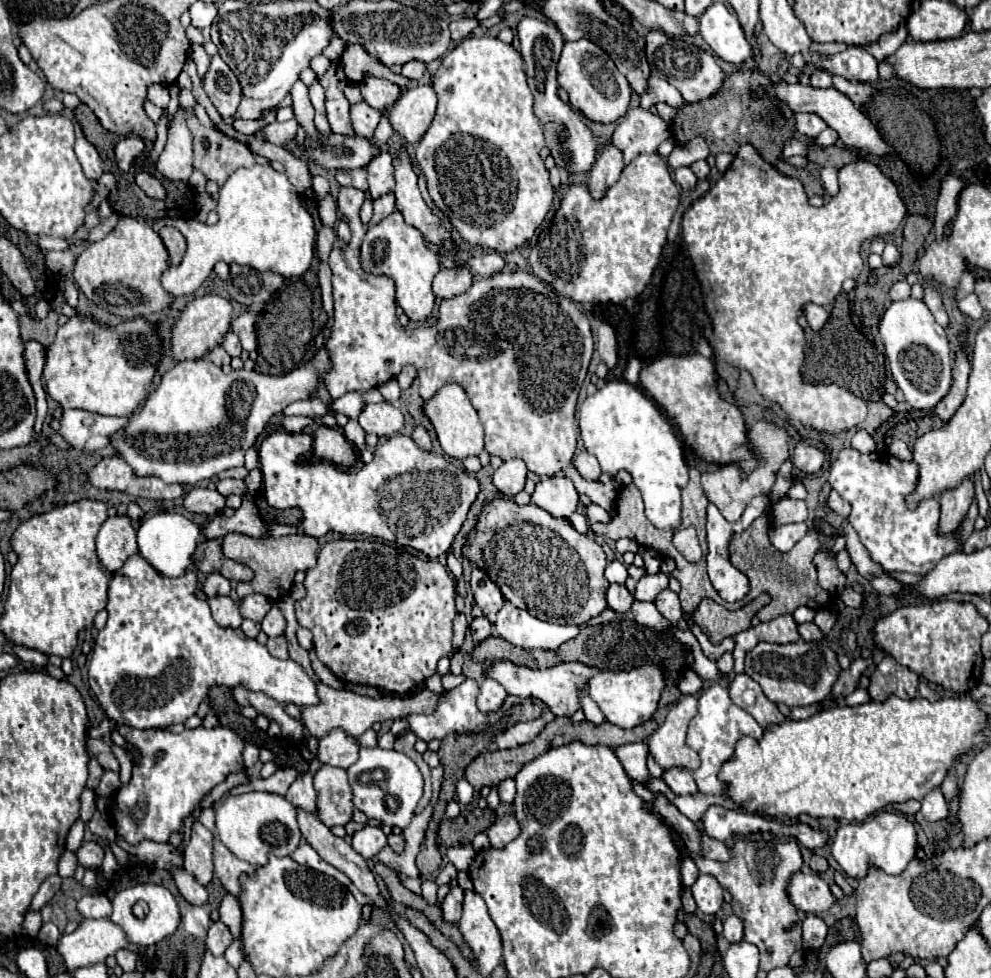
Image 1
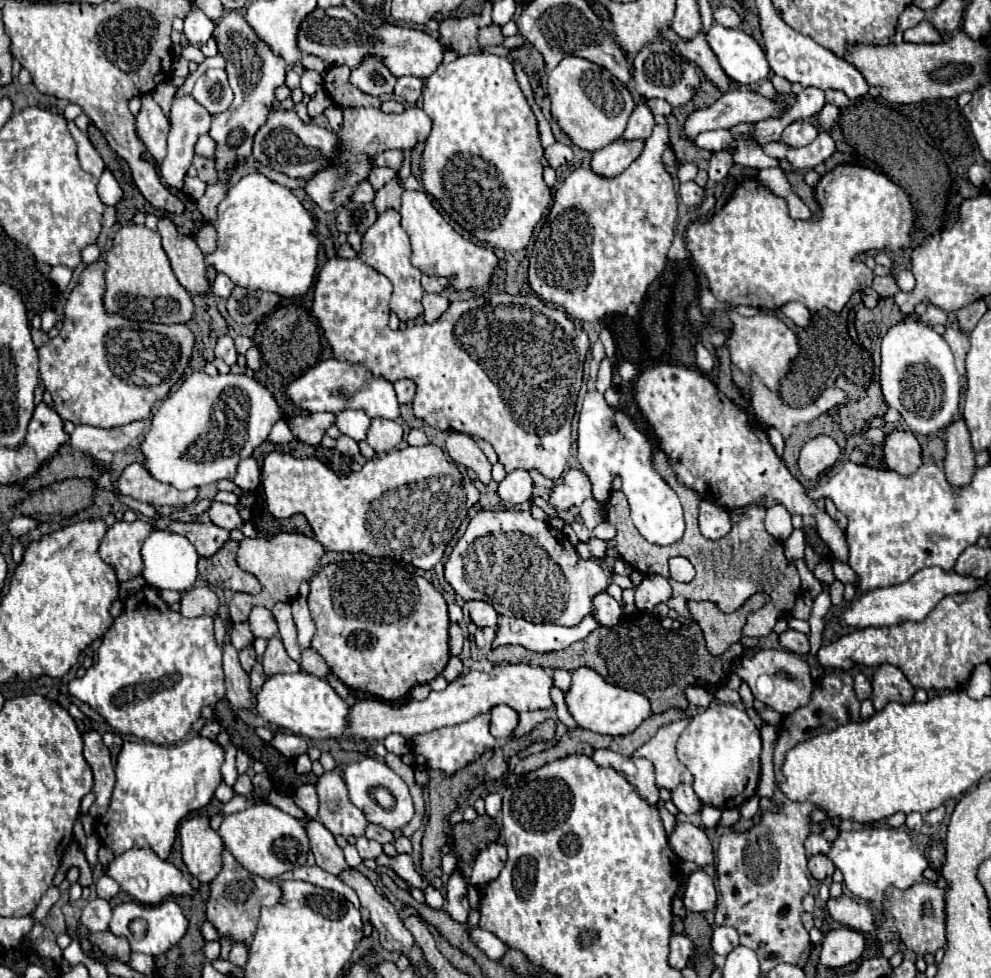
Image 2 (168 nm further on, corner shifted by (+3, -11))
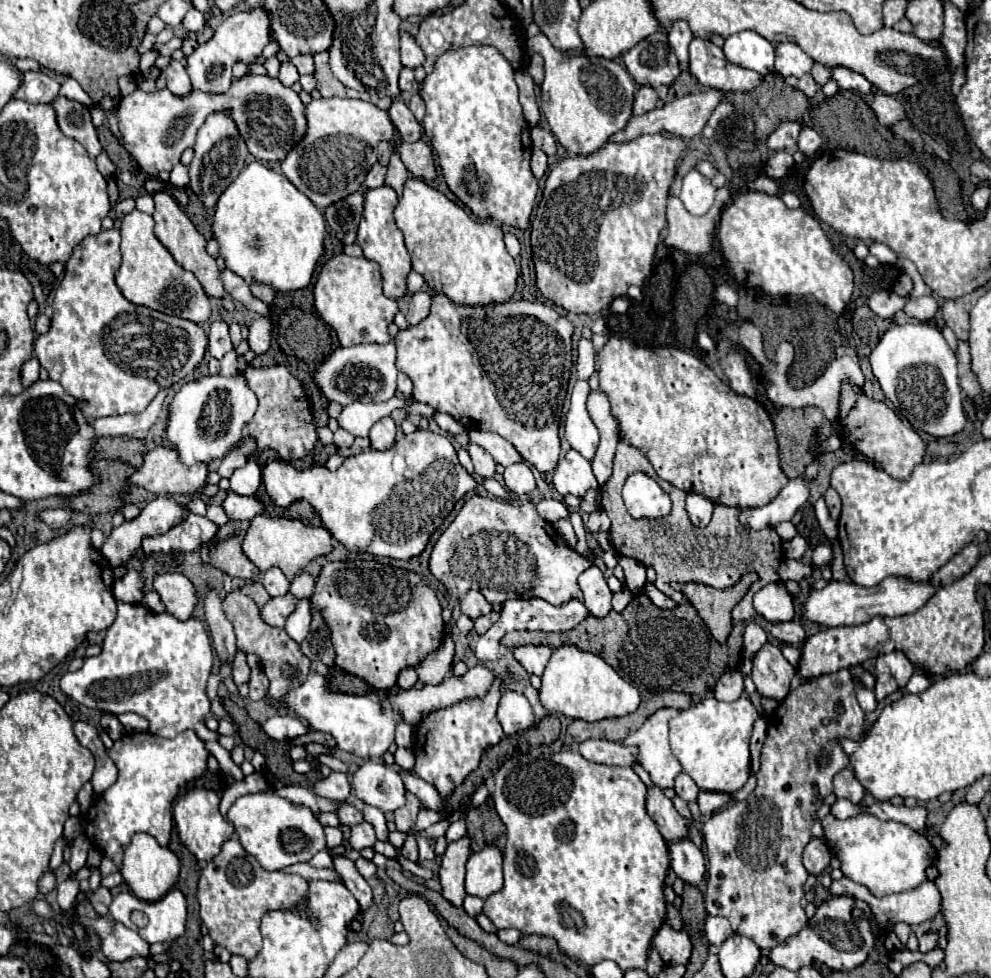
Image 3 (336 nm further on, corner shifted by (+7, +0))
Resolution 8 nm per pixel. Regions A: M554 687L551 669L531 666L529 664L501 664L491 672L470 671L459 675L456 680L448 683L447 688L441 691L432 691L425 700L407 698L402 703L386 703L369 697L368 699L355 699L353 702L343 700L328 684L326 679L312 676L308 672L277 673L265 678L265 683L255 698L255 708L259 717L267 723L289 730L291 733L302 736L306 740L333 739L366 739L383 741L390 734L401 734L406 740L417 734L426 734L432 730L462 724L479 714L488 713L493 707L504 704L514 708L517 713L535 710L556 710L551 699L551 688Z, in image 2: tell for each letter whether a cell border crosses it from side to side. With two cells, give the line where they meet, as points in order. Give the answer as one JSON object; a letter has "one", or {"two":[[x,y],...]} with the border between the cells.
{"A":{"two":[[351,702],[346,716],[346,728],[343,737]]}}

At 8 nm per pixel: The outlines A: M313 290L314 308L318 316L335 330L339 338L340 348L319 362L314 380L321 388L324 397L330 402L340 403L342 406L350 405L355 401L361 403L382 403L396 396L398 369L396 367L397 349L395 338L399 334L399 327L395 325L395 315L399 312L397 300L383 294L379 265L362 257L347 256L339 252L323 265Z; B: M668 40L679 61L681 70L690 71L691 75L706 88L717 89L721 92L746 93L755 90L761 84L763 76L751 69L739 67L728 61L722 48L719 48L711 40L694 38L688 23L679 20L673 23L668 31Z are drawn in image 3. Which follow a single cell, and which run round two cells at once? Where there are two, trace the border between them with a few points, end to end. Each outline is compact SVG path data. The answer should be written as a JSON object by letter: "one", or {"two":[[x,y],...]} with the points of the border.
{"A":{"two":[[392,323],[387,327],[389,335],[387,342],[368,342],[353,346],[341,346]]},"B":{"two":[[694,38],[687,47],[688,69]]}}

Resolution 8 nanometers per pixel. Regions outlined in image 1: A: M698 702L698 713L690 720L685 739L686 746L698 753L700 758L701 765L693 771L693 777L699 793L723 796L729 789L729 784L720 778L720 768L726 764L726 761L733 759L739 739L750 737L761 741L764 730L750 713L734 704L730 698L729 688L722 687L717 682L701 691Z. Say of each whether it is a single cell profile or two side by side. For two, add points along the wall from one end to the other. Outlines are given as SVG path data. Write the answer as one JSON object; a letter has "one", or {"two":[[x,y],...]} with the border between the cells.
{"A":"one"}

